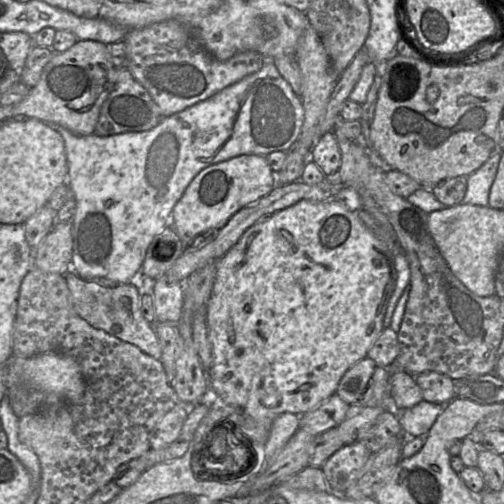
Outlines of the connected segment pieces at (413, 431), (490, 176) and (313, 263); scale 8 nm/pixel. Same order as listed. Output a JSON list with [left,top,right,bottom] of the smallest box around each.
[[397,400,443,437],[462,152,502,207],[206,200,396,472]]

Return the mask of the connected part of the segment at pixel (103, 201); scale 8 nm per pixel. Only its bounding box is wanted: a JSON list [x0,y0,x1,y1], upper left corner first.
[47,59,304,284]

